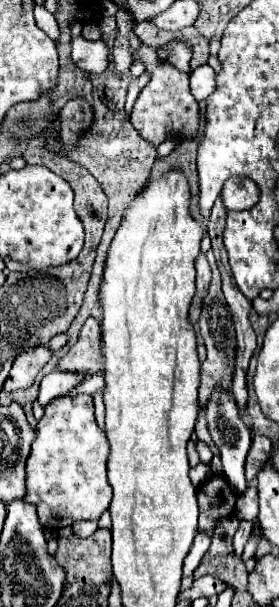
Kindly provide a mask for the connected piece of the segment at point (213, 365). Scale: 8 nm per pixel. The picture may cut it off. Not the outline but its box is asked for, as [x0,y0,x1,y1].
[196,250,236,454]

